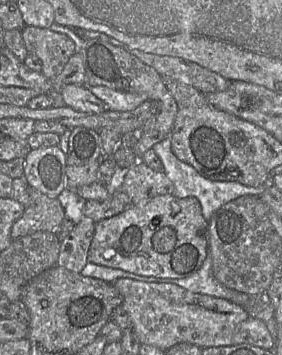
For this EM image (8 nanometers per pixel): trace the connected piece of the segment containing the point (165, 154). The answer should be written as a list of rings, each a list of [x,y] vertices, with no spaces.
[[[170,134],[161,142],[155,144],[153,150],[163,164],[163,171],[174,184],[176,197],[195,197],[199,200],[202,208],[202,215],[209,221],[212,215],[226,203],[241,196],[260,196],[263,187],[249,187],[235,181],[212,181],[203,177],[191,165],[179,160],[171,150]]]

